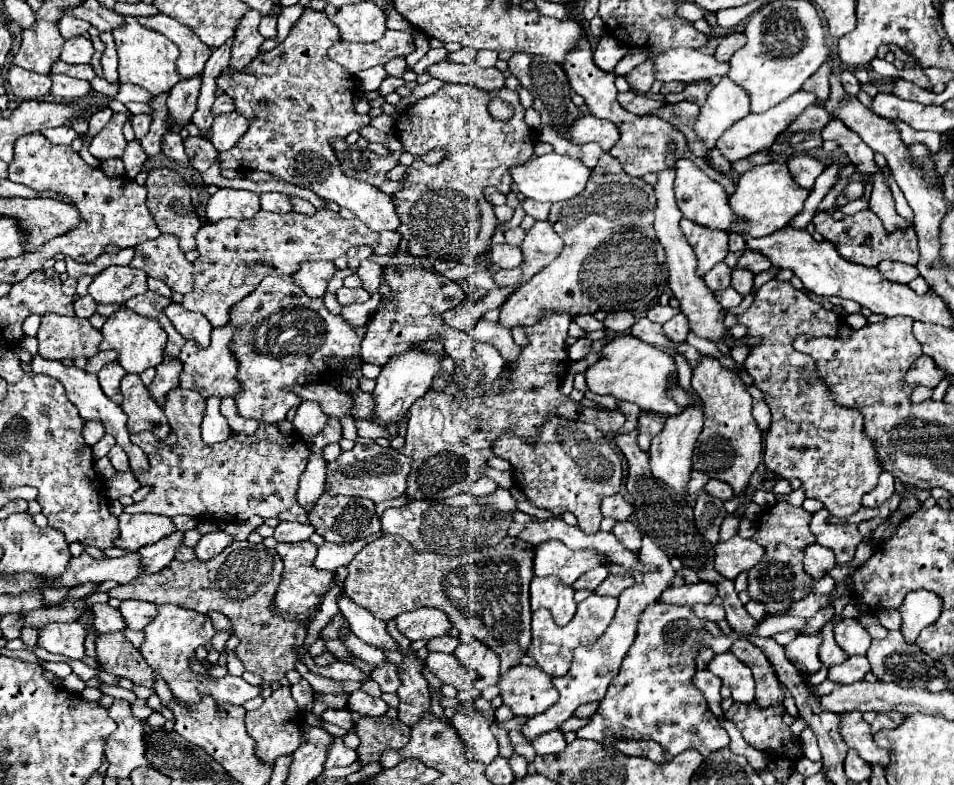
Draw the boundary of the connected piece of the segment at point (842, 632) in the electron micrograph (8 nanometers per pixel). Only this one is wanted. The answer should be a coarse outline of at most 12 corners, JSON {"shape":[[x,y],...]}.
{"shape":[[854,618],[834,626],[836,644],[848,654],[866,654],[870,634]]}

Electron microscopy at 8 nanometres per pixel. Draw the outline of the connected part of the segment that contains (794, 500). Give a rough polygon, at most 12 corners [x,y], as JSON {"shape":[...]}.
{"shape":[[802,488],[788,495],[777,495],[784,500],[794,506],[802,506],[805,492]]}

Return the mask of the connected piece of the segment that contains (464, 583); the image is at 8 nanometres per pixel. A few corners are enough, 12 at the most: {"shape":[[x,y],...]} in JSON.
{"shape":[[386,534],[344,594],[380,620],[422,606],[520,664],[532,640],[532,544],[464,556]]}

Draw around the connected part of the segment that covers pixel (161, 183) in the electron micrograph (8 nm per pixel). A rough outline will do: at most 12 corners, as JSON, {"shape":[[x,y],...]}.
{"shape":[[152,170],[146,198],[160,234],[196,248],[202,220],[176,170]]}

